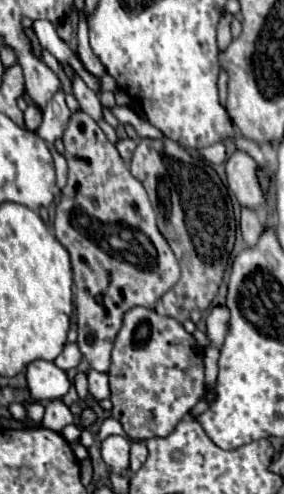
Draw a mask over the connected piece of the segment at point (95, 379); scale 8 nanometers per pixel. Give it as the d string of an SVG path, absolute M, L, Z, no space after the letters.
M89 371L89 393L93 395L95 401L109 397L109 379L105 373Z

